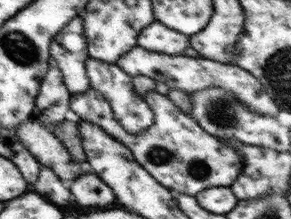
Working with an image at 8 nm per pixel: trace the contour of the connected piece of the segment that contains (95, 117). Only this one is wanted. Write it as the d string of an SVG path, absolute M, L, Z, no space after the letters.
M93 87L83 93L72 95L69 107L73 109L73 113L77 114L78 120L85 119L89 123L99 125L99 128L105 130L105 133L131 149L135 160L159 184L171 191L196 196L207 188L229 187L241 176L243 161L235 147L219 141L216 136L203 130L192 115L185 113L185 110L171 101L168 95L149 90L147 93L143 93L142 98L152 108L154 118L151 127L141 134L131 134L125 128L118 126L111 103Z

